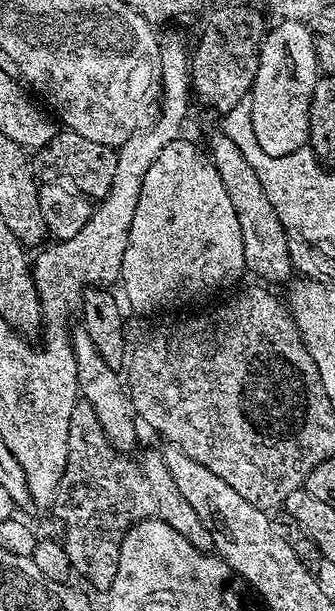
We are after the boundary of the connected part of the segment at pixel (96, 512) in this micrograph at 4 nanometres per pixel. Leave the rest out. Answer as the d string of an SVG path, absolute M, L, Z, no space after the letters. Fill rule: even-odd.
M77 401L70 413L66 469L50 511L64 526L62 542L73 572L100 593L108 592L114 573L118 573L118 553L124 532L139 519L161 519L178 529L190 545L201 549L212 547L211 527L190 509L186 497L178 493L178 485L174 485L174 477L166 469L163 454L144 455L140 463L128 458L132 457L118 453L104 436L92 406Z

